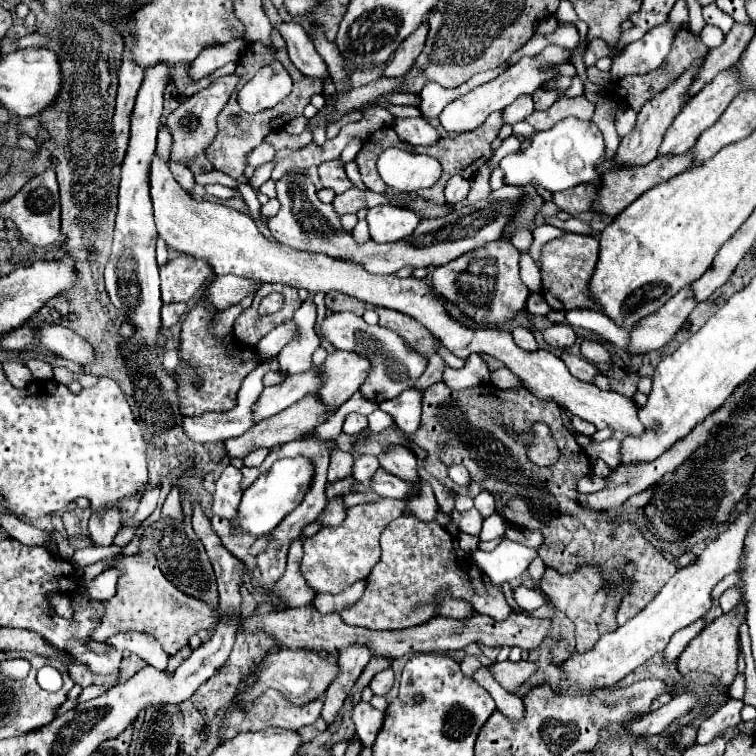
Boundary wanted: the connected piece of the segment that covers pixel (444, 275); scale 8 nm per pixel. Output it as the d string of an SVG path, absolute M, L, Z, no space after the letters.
M494 241L432 271L430 289L454 303L476 325L496 327L526 311L530 289L520 279L520 251L508 241Z

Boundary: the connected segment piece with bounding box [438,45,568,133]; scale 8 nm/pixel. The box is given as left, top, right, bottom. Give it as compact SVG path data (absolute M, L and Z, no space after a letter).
M548 45L540 55L536 57L524 57L520 59L516 65L508 67L508 71L504 71L502 75L498 75L496 79L468 91L466 95L454 99L452 103L448 103L444 107L444 111L440 113L440 125L450 131L450 133L466 133L466 131L474 131L476 127L482 127L482 123L488 119L490 113L494 111L502 111L506 109L510 103L516 101L518 95L522 93L534 93L536 89L540 89L540 85L550 79L550 77L556 77L554 71L542 71L542 67L550 65L550 63L566 63L566 57L568 57L568 49L560 49L556 45Z

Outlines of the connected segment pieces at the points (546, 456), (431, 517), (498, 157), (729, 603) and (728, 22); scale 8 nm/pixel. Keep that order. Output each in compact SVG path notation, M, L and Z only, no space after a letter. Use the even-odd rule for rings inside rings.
M536 423L532 429L532 441L528 443L528 457L542 467L554 465L558 461L558 447L554 443L554 439L550 437L550 431L544 423Z
M421 479L421 492L416 499L408 499L402 515L416 515L420 521L436 521L438 515L438 503L431 484Z
M513 133L510 137L502 142L502 145L496 150L493 157L489 161L491 171L498 167L500 161L508 154L520 150L521 142L516 138Z
M734 585L734 587L730 587L730 589L726 589L722 595L720 595L720 607L722 607L722 611L724 613L728 613L728 611L732 611L736 605L738 605L738 601L740 601L740 593L738 593L738 587Z
M716 3L706 5L706 7L702 9L702 15L704 15L704 21L706 21L706 23L720 27L724 33L728 33L728 31L732 29L732 25L734 25L734 19L732 19L728 13L720 11L720 7L718 7Z

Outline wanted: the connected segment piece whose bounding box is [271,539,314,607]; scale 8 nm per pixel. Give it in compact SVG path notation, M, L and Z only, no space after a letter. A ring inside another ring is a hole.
M296 539L290 545L290 555L287 557L287 565L285 575L280 577L271 589L272 594L278 599L288 601L288 607L300 607L300 605L308 605L314 599L312 589L306 585L298 565L302 559L302 543L300 539Z

